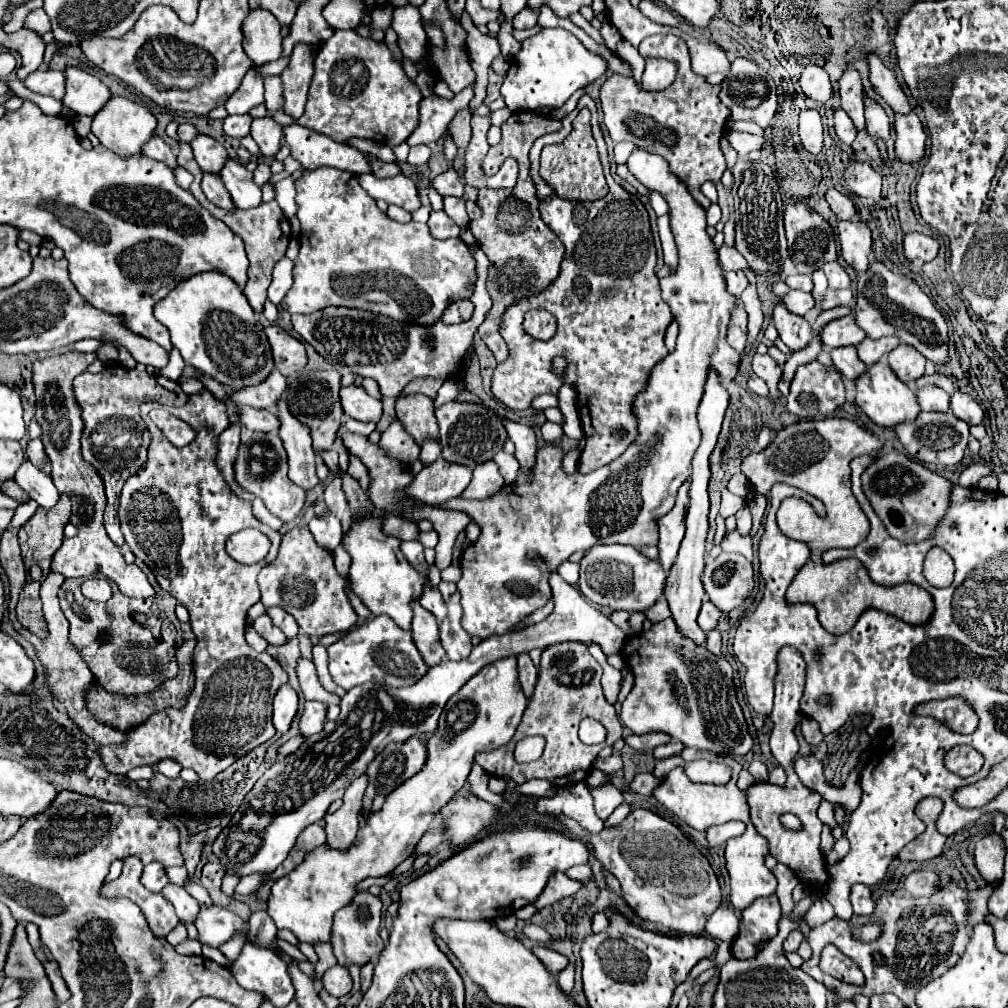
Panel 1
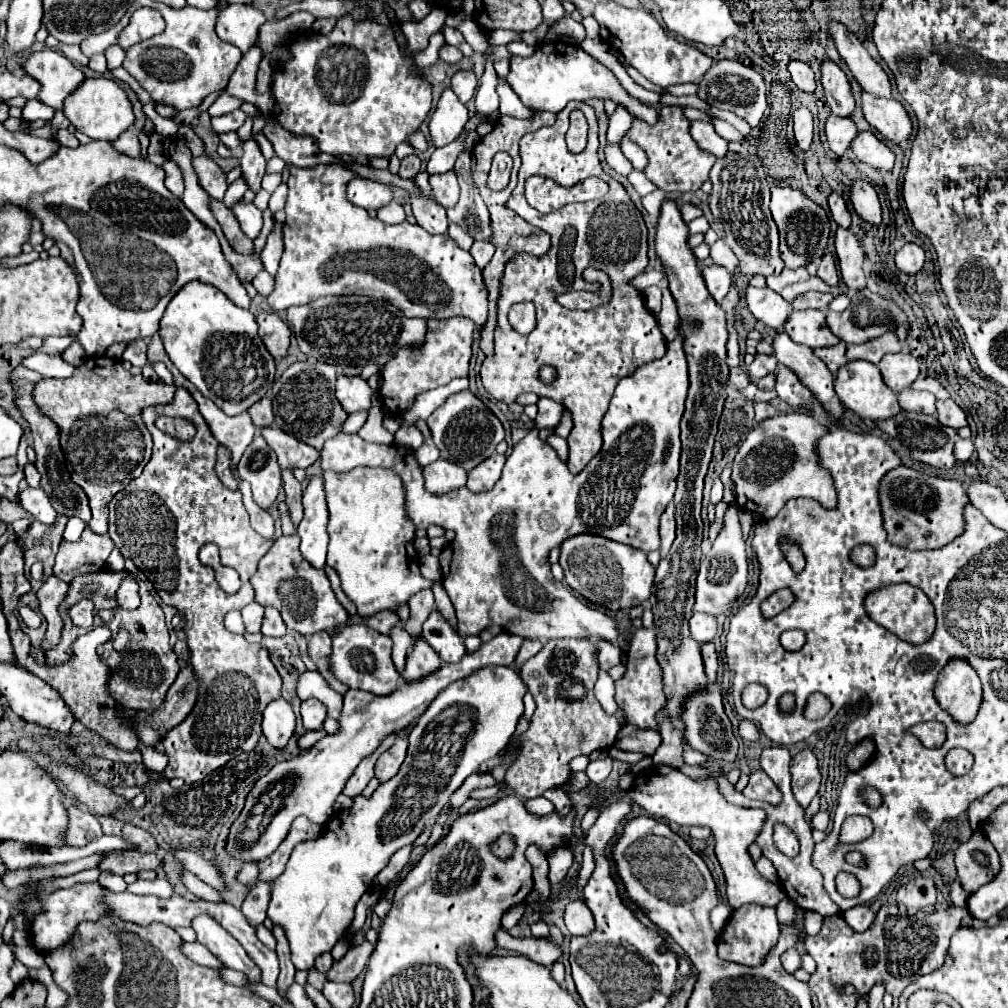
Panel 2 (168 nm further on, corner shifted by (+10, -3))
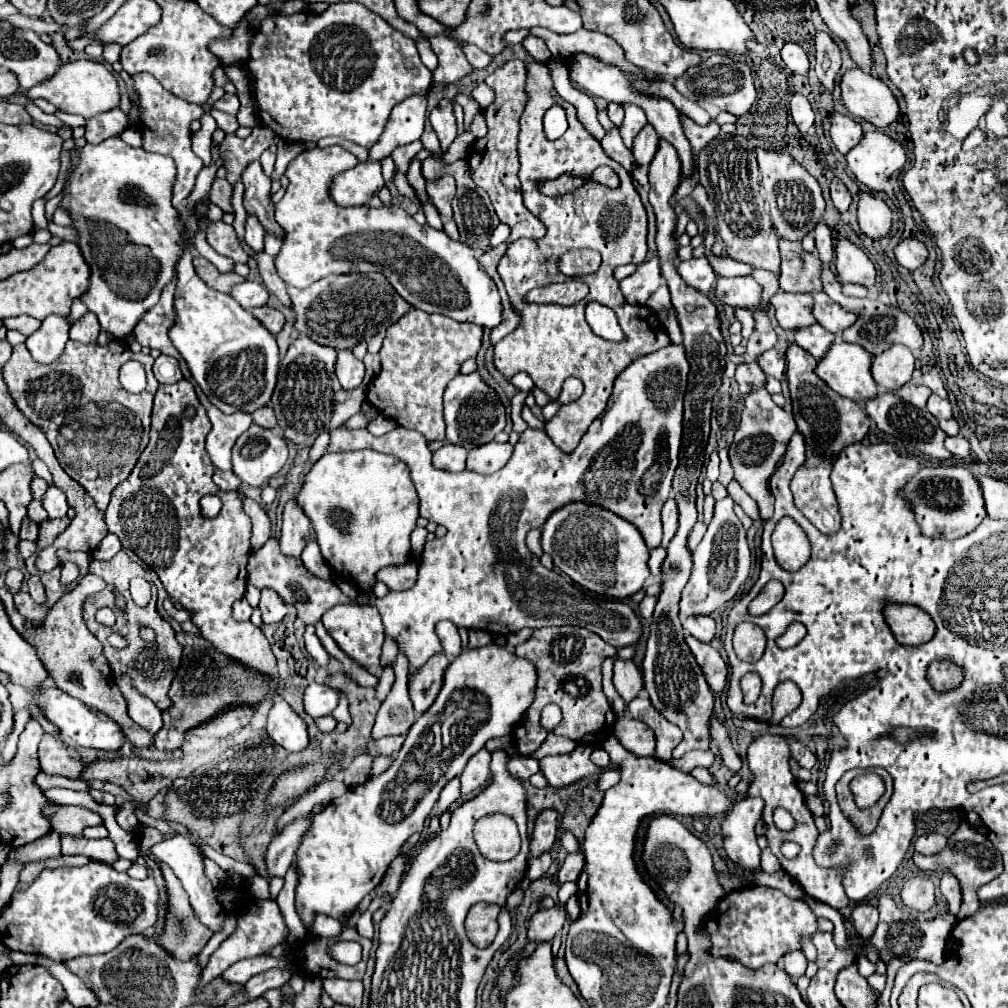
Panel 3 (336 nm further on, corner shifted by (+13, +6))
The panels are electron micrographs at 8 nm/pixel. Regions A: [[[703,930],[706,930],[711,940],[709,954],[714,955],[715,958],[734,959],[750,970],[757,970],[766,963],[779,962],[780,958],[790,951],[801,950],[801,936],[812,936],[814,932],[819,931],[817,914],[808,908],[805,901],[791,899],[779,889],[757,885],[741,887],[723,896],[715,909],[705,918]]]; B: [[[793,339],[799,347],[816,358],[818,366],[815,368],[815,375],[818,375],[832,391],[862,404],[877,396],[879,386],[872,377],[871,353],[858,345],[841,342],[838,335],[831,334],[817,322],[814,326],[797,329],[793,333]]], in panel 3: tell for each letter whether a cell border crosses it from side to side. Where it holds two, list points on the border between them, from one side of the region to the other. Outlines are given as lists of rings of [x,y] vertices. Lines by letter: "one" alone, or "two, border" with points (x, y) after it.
A: one
B: two, border (838, 340), (827, 349), (825, 355), (818, 362)

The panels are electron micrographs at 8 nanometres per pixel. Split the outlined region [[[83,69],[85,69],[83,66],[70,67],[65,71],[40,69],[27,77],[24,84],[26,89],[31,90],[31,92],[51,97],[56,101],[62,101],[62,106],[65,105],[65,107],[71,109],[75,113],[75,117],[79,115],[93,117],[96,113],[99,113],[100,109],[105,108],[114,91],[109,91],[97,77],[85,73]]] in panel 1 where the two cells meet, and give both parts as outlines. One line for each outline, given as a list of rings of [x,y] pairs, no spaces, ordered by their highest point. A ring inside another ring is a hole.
[[[74,66],[67,68],[66,93],[63,96],[62,106],[68,107],[77,116],[93,117],[104,109],[114,94],[109,91],[97,77],[83,71],[85,67]]]
[[[38,70],[34,71],[24,82],[31,92],[48,96],[56,101],[62,101],[66,93],[66,75],[64,71]]]

